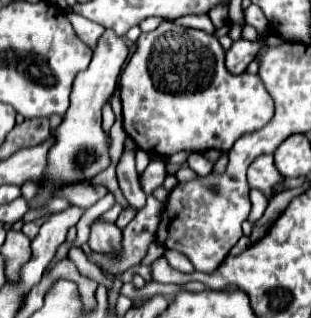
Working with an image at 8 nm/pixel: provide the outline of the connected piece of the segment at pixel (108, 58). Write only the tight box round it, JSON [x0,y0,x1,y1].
[27,30,129,210]

